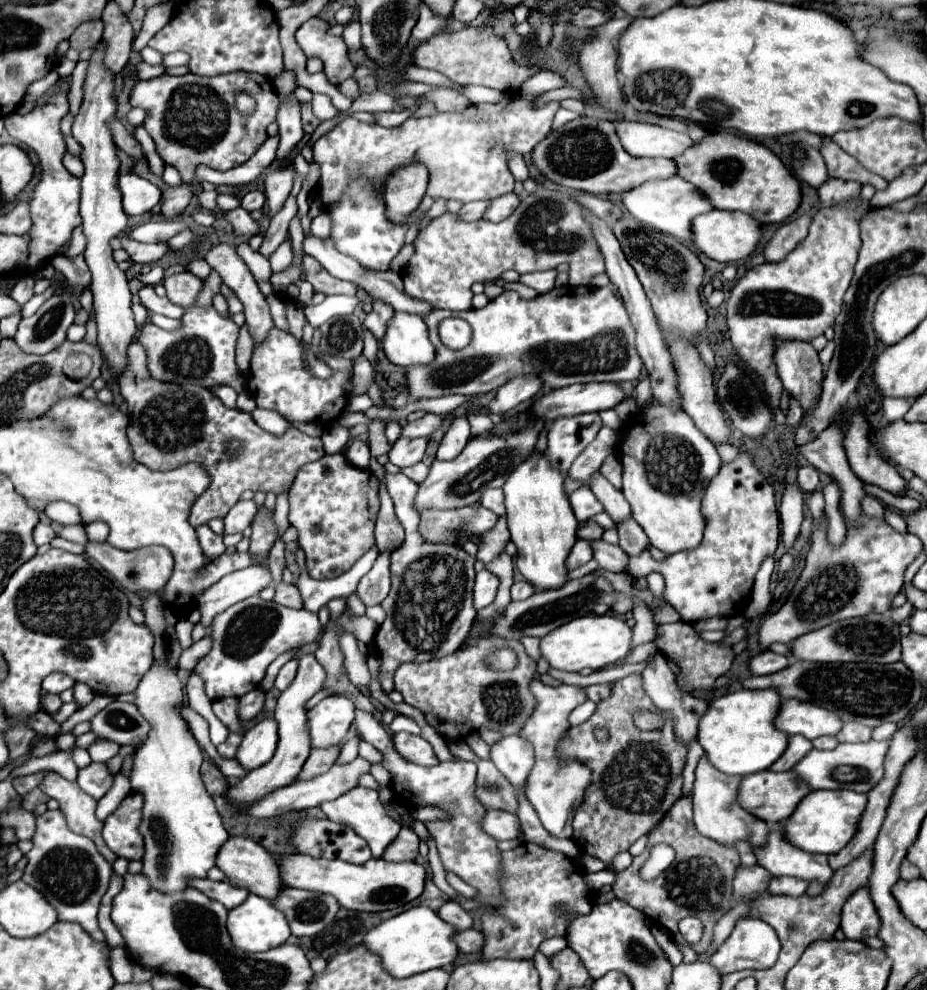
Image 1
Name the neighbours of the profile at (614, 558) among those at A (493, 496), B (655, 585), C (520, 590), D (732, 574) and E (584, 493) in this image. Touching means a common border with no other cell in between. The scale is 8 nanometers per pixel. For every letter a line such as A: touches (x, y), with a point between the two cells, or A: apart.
A: apart
B: apart
C: apart
D: touches (627, 565)
E: apart

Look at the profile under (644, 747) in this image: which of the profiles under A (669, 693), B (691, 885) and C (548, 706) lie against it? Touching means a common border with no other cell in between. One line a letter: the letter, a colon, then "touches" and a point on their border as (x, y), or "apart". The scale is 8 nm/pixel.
A: touches (647, 693)
B: touches (665, 813)
C: touches (581, 764)

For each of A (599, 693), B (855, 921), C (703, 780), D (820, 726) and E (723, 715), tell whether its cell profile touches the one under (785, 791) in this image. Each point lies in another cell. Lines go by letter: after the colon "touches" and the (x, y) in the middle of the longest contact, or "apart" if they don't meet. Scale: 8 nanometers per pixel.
A: apart
B: apart
C: touches (745, 807)
D: apart
E: touches (756, 772)

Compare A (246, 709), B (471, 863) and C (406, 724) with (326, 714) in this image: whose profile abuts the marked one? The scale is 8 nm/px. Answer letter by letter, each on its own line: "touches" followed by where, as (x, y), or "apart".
A: apart
B: touches (354, 716)
C: apart

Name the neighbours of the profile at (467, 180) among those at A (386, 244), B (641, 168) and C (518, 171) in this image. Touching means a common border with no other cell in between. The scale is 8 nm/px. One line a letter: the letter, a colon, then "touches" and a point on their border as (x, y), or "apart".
A: touches (342, 198)
B: touches (539, 141)
C: touches (507, 161)

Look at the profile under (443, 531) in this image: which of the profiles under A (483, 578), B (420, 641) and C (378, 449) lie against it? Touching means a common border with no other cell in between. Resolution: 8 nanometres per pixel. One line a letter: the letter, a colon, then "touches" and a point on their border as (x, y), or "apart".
A: apart
B: touches (425, 539)
C: apart

